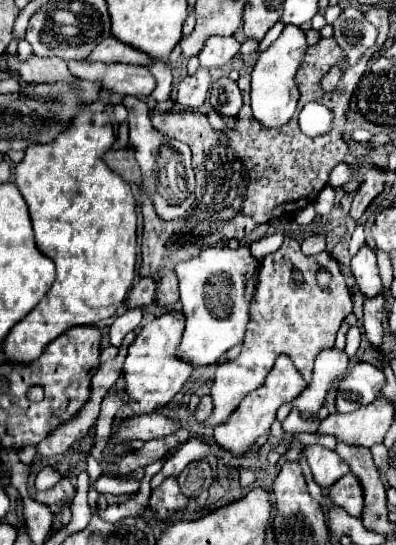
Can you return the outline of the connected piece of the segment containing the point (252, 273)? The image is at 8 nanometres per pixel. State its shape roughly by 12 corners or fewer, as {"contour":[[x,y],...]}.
{"contour":[[205,246],[175,266],[177,354],[213,364],[243,344],[257,260]]}

